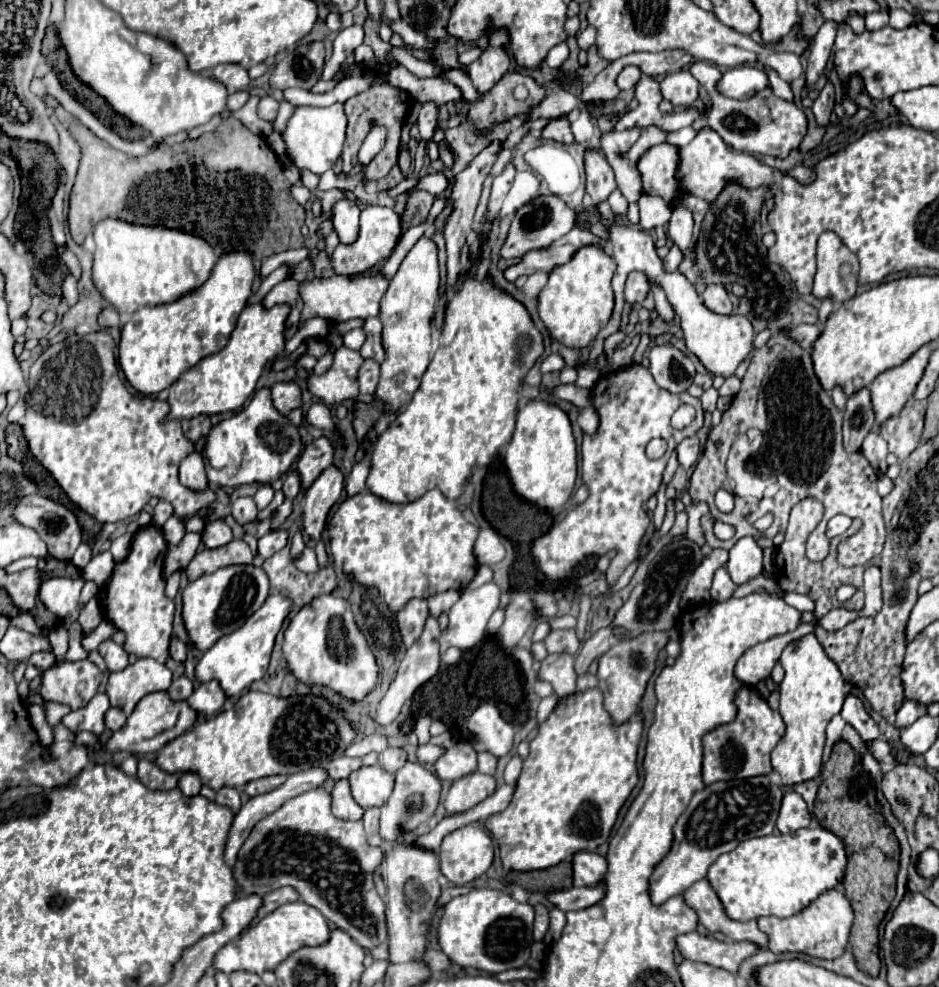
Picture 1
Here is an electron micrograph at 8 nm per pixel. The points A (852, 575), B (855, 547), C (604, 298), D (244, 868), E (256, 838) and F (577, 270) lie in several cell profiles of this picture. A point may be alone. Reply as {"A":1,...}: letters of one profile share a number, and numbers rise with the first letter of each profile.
{"A":1,"B":2,"C":3,"D":4,"E":4,"F":3}

